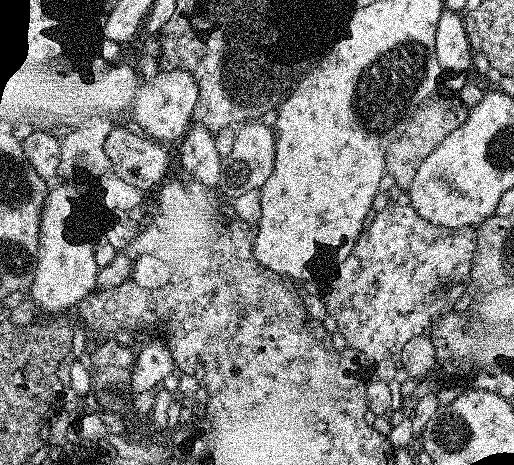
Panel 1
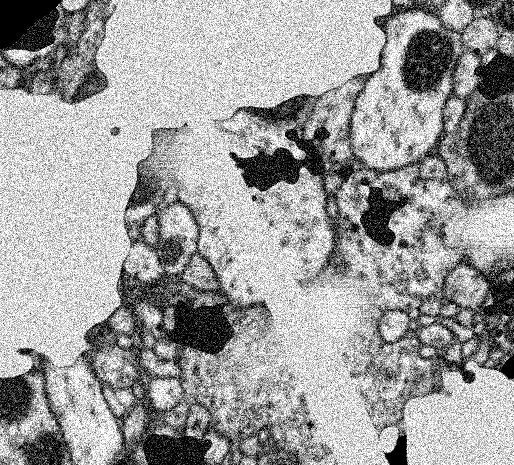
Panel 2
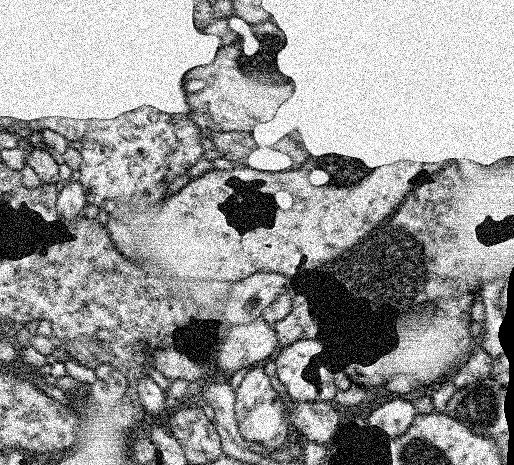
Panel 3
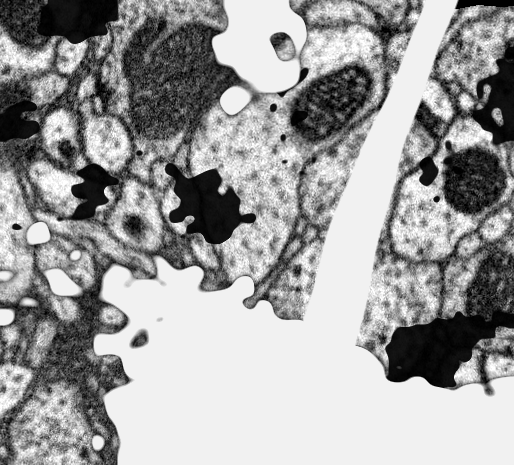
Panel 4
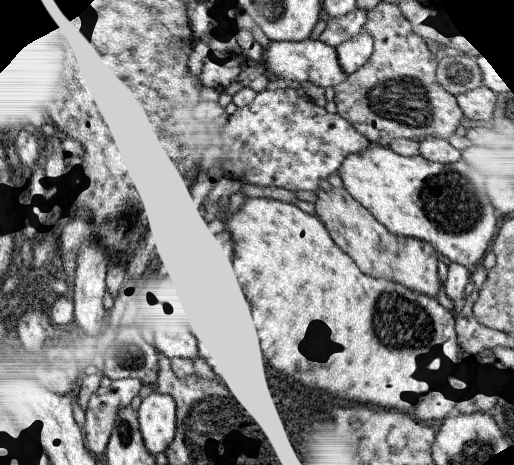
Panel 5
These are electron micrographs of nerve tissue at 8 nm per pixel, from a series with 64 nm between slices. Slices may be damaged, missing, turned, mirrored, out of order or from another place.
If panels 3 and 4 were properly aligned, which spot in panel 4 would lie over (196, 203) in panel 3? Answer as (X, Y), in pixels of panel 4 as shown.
(268, 246)

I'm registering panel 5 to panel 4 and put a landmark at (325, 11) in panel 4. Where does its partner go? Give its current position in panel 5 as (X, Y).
(431, 409)

